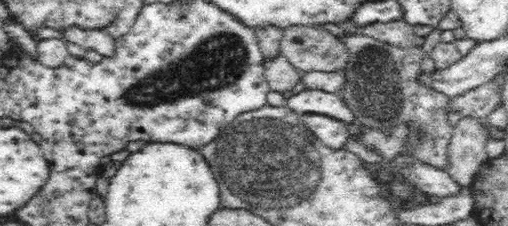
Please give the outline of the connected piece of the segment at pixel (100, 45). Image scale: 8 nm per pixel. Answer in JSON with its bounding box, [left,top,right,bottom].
[60,25,115,57]

